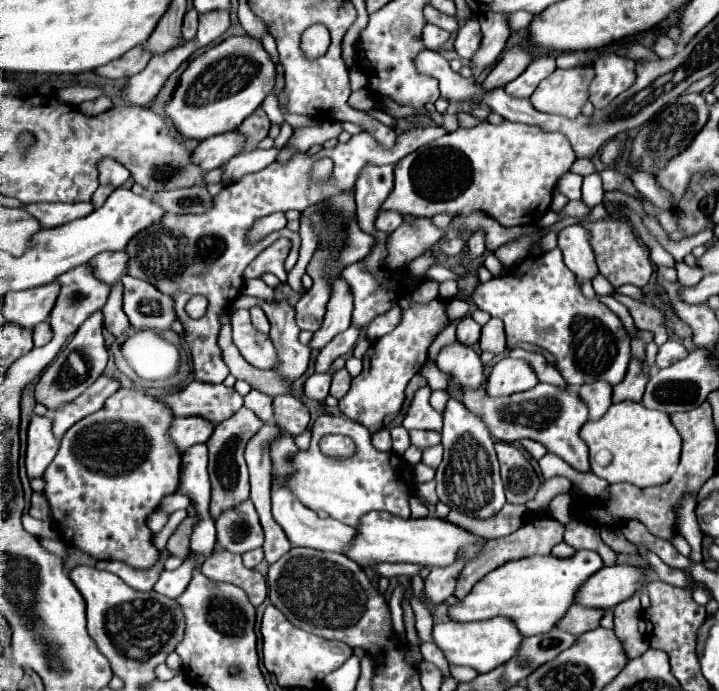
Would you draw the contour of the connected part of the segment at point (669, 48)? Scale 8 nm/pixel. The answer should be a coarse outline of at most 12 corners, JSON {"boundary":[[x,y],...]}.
{"boundary":[[660,36],[654,52],[660,58],[672,58],[676,44],[668,36]]}

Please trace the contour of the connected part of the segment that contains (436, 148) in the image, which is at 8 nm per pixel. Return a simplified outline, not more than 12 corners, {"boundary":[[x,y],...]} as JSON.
{"boundary":[[478,124],[394,166],[380,210],[536,226],[572,146]]}

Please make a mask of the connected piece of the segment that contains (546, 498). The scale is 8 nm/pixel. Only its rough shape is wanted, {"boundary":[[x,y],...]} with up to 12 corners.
{"boundary":[[562,476],[540,486],[528,504],[534,512],[548,508],[550,500],[572,490],[572,482]]}

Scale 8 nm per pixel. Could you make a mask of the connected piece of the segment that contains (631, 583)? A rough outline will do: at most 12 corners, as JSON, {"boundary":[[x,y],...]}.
{"boundary":[[604,566],[576,602],[614,608],[646,584],[642,568]]}

